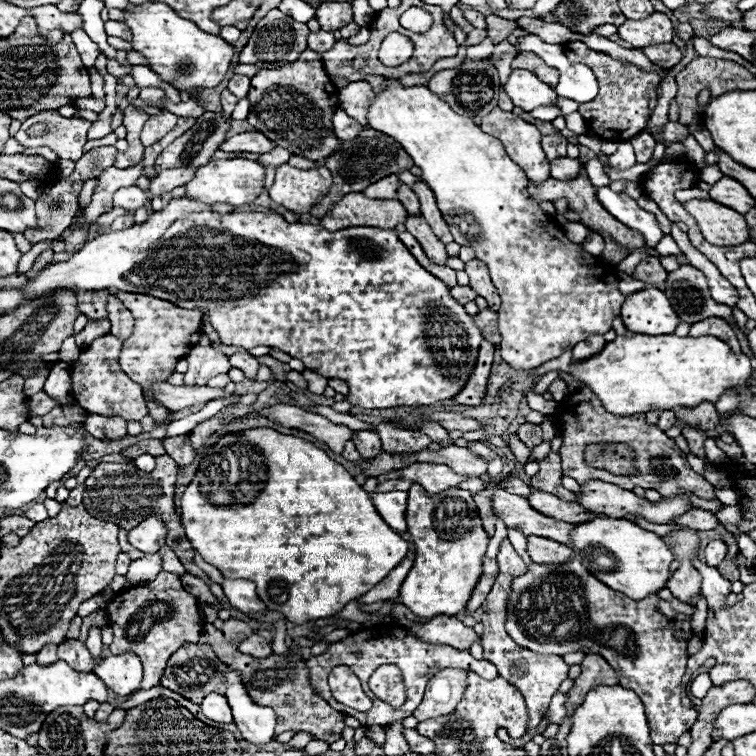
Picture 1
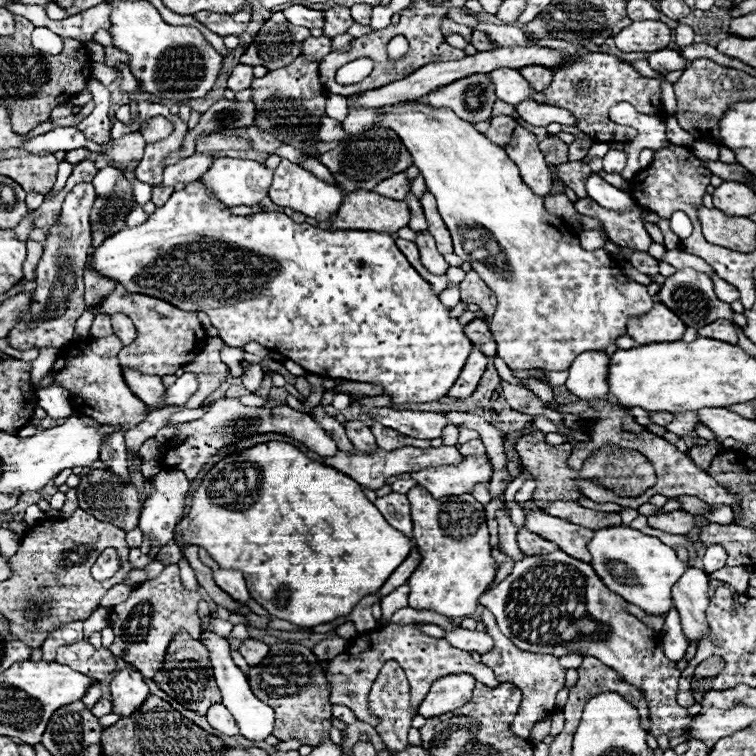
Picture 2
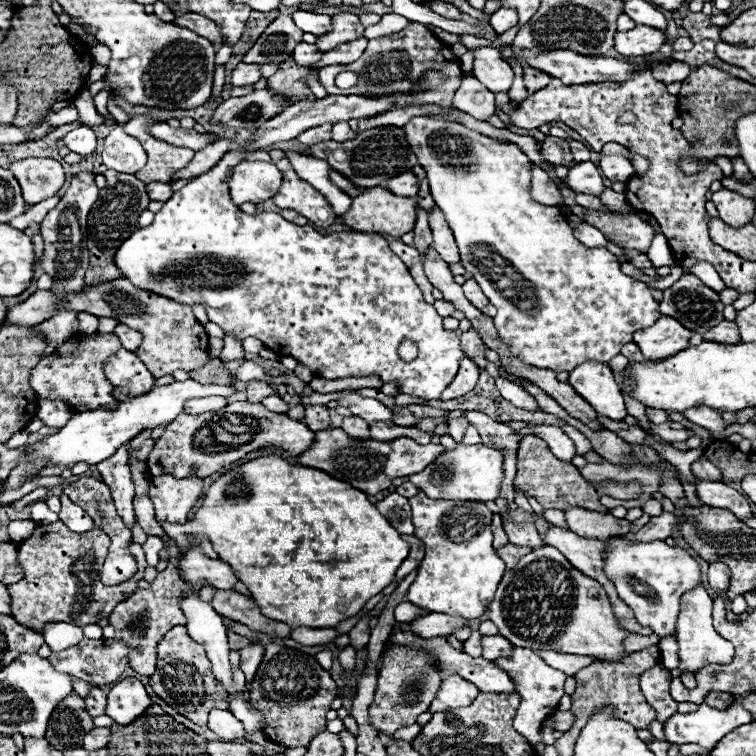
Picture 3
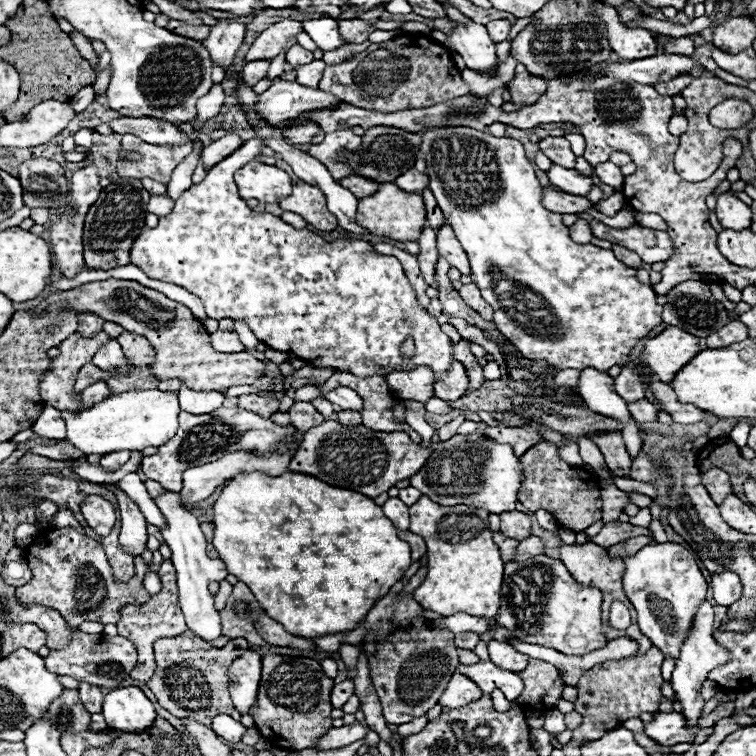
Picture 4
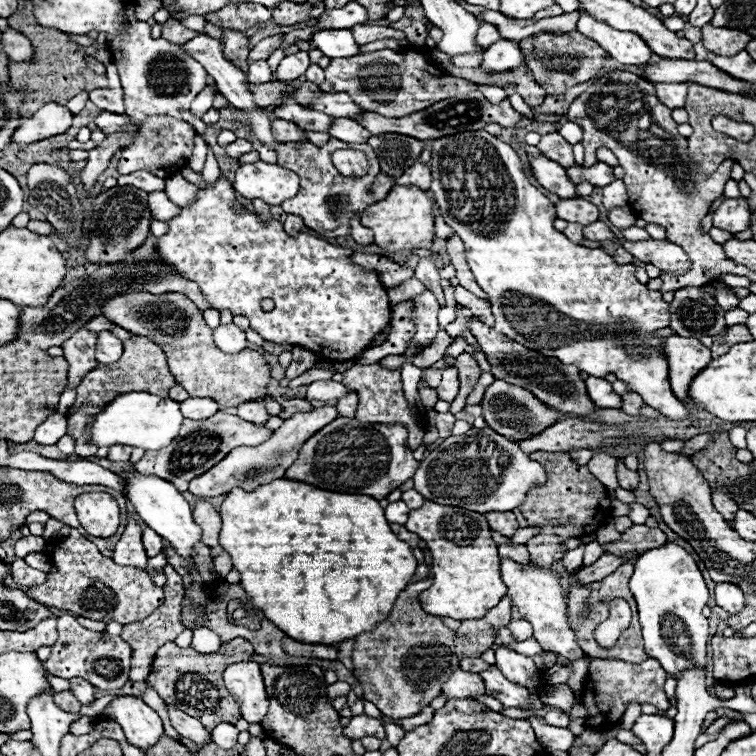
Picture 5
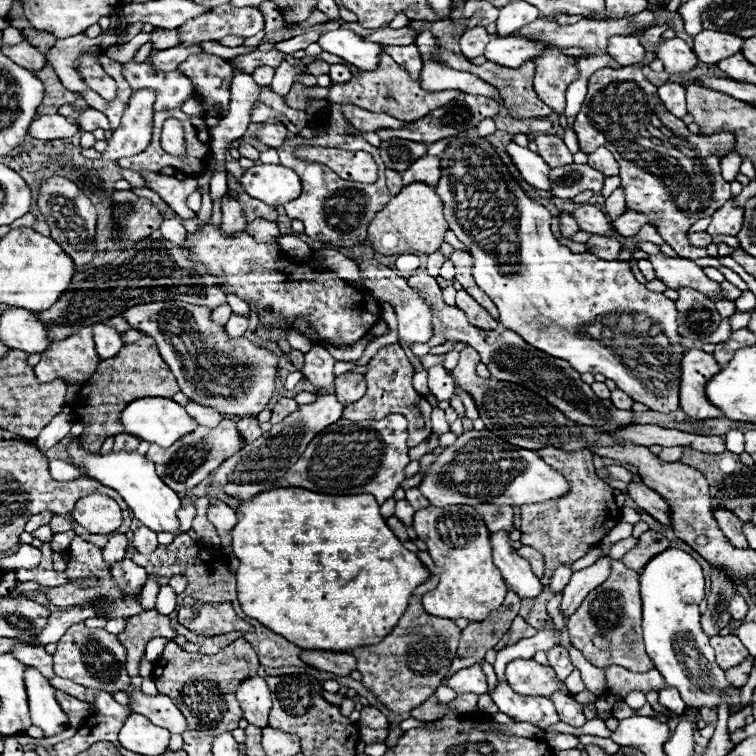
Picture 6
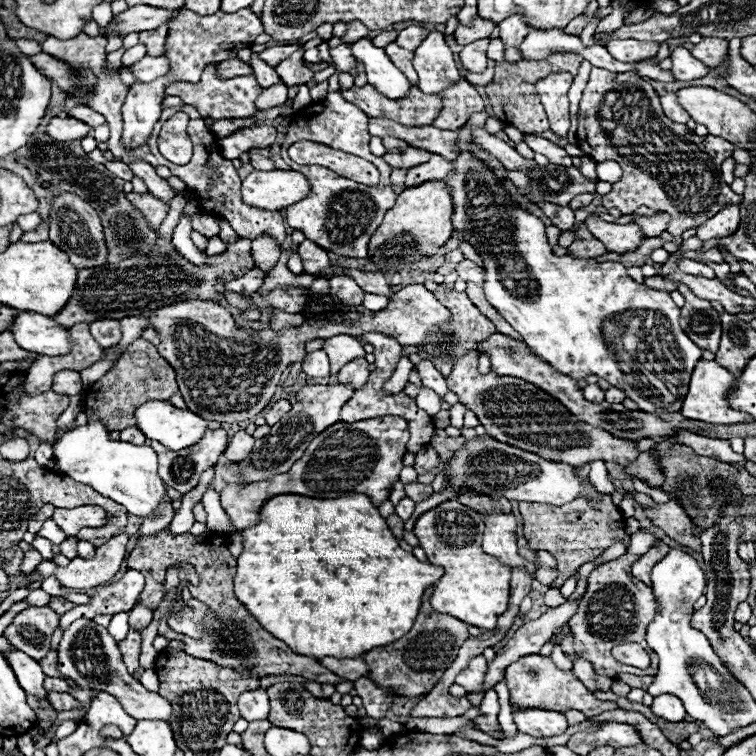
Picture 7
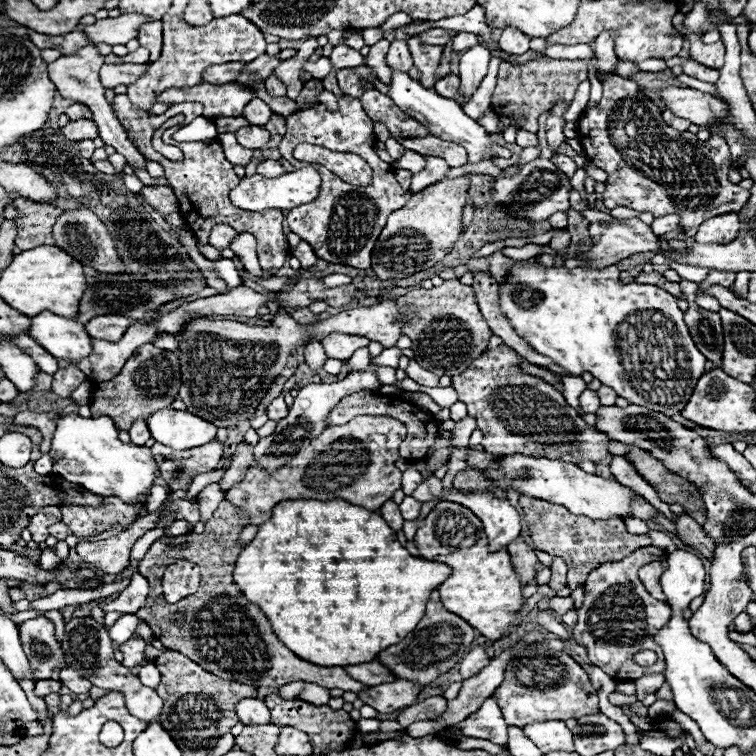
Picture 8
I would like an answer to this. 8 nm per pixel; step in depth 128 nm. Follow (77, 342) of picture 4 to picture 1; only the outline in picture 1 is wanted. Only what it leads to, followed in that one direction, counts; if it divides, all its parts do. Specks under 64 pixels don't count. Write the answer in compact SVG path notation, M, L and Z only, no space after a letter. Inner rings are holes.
M106 334L102 338L96 338L92 344L84 346L78 360L70 366L70 376L72 376L72 392L76 396L76 402L92 414L104 414L104 416L120 416L122 420L130 422L136 420L140 422L146 414L146 400L142 396L142 388L140 384L132 382L118 364L118 354L120 354L120 346L122 342L112 336ZM92 368L96 372L92 372ZM90 370L90 372L88 372ZM94 376L94 378L92 378Z

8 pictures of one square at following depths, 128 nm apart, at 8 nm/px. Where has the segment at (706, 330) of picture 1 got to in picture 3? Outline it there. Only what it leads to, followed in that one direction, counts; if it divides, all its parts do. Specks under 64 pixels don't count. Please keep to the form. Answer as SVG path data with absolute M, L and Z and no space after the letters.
M724 320L718 326L714 326L712 330L708 330L704 334L704 340L708 340L708 342L720 342L720 344L736 344L736 342L740 342L740 332L738 332L736 322Z

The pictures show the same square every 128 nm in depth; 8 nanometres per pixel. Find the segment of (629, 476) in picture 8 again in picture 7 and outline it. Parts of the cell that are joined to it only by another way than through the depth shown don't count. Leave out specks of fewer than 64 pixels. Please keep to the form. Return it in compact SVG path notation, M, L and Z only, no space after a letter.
M640 452L630 466L620 466L632 480L642 480L650 488L660 488L664 482L662 472L656 466L656 458L648 452Z

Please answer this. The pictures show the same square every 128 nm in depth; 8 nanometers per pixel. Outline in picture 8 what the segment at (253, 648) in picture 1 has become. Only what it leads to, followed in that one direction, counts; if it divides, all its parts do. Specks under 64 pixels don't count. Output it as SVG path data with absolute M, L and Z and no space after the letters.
M244 698L236 704L236 716L244 726L268 724L268 708L258 698Z

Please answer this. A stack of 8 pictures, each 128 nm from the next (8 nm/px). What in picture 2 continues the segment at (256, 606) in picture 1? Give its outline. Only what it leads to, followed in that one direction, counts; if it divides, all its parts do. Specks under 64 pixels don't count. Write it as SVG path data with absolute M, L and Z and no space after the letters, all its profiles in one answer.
M214 570L214 582L242 604L250 598L244 576L238 570Z

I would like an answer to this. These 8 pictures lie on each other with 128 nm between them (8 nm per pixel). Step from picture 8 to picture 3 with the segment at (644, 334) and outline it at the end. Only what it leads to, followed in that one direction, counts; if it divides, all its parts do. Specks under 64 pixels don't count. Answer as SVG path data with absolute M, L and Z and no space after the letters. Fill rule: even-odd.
M414 116L406 126L404 126L404 132L406 132L406 138L412 146L412 152L418 156L418 162L422 164L422 168L426 170L426 178L430 182L430 190L432 190L432 196L434 196L434 202L436 206L444 212L450 228L454 230L454 236L456 236L456 242L458 242L458 248L460 248L460 258L462 258L462 266L474 276L474 280L480 284L482 292L488 296L488 300L498 308L498 314L494 318L494 324L496 324L496 330L498 334L504 338L504 342L508 344L508 348L512 350L512 354L520 356L520 360L528 362L528 364L534 364L538 368L548 368L548 370L554 370L554 372L570 372L574 370L580 362L586 362L586 360L596 360L596 362L602 362L602 364L608 364L614 356L620 354L622 346L632 342L632 336L634 332L642 330L642 328L648 328L652 326L658 318L660 318L660 312L658 312L658 302L652 298L652 290L648 284L640 282L640 280L634 280L630 276L626 276L622 270L620 270L620 262L618 258L608 252L604 246L598 246L598 248L586 248L584 244L580 244L574 236L572 236L572 228L568 226L564 214L560 212L560 208L552 208L552 206L542 206L538 204L532 194L530 194L530 182L532 182L532 160L512 142L502 142L502 140L494 140L494 138L488 138L484 134L478 134L458 122L444 122L444 120L434 120L434 118L428 118L428 116ZM698 406L698 408L684 410L684 416L686 416L686 420L690 420L696 426L702 426L702 428L706 428L710 432L716 432L716 438L724 438L724 428L728 426L728 422L724 422L720 418L718 410L712 410L712 408L706 408L706 406Z

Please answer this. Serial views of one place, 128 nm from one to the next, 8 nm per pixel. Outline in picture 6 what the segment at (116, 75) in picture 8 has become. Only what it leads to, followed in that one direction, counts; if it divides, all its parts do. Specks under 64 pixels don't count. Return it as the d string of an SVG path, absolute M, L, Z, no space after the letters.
M174 46L174 48L168 48L168 50L160 50L158 54L154 54L150 58L152 62L152 68L156 68L158 72L172 72L176 70L176 66L180 62L184 62L184 58L192 56L192 54L200 54L202 48L196 48L196 46Z

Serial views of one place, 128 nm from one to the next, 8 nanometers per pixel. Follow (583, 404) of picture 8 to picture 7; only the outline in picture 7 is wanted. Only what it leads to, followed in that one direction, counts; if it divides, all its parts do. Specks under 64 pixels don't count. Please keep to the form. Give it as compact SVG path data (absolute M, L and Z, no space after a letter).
M588 384L582 392L588 402L602 402L604 400L604 390L600 390L596 384Z

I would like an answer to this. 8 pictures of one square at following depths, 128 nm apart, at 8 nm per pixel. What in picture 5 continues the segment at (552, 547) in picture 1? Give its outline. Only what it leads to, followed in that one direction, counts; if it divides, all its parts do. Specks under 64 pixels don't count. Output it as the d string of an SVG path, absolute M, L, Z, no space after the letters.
M488 512L486 520L488 520L492 530L496 530L508 538L512 538L514 532L518 530L518 522L516 522L516 516L512 512Z

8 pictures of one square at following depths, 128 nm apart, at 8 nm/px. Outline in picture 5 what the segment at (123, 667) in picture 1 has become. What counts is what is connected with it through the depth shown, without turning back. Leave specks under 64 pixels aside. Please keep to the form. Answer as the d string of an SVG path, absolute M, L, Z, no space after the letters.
M118 696L106 706L116 722L120 722L130 746L148 750L164 734L164 724L158 714L134 696Z

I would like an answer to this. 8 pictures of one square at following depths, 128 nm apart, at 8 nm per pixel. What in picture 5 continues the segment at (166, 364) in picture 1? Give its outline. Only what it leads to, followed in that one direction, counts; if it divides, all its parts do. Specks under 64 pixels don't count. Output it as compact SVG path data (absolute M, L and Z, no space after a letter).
M134 292L108 298L102 306L102 316L132 334L144 334L156 342L166 358L176 382L196 398L212 398L222 408L236 408L244 402L256 402L266 396L270 384L270 364L256 350L244 348L236 354L222 352L212 338L212 328L206 326L202 312L184 294L148 294Z

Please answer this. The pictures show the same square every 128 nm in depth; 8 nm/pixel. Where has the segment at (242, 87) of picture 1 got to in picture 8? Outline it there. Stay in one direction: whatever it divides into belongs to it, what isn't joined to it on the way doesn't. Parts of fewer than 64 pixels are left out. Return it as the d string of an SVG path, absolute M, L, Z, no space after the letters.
M270 76L264 86L266 86L266 90L268 90L268 94L270 94L272 98L282 98L282 96L286 96L286 86L284 86L278 78L274 78L274 76Z

